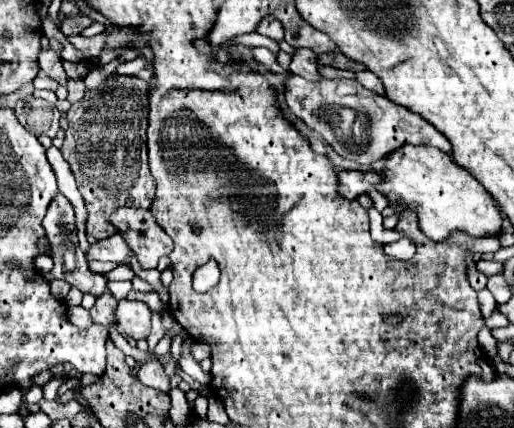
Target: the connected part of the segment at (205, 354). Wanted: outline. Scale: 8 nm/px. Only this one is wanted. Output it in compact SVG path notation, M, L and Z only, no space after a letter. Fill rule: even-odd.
M193 341L190 351L191 355L199 362L210 357L211 355L209 345L207 345L205 342L201 343L201 341Z

